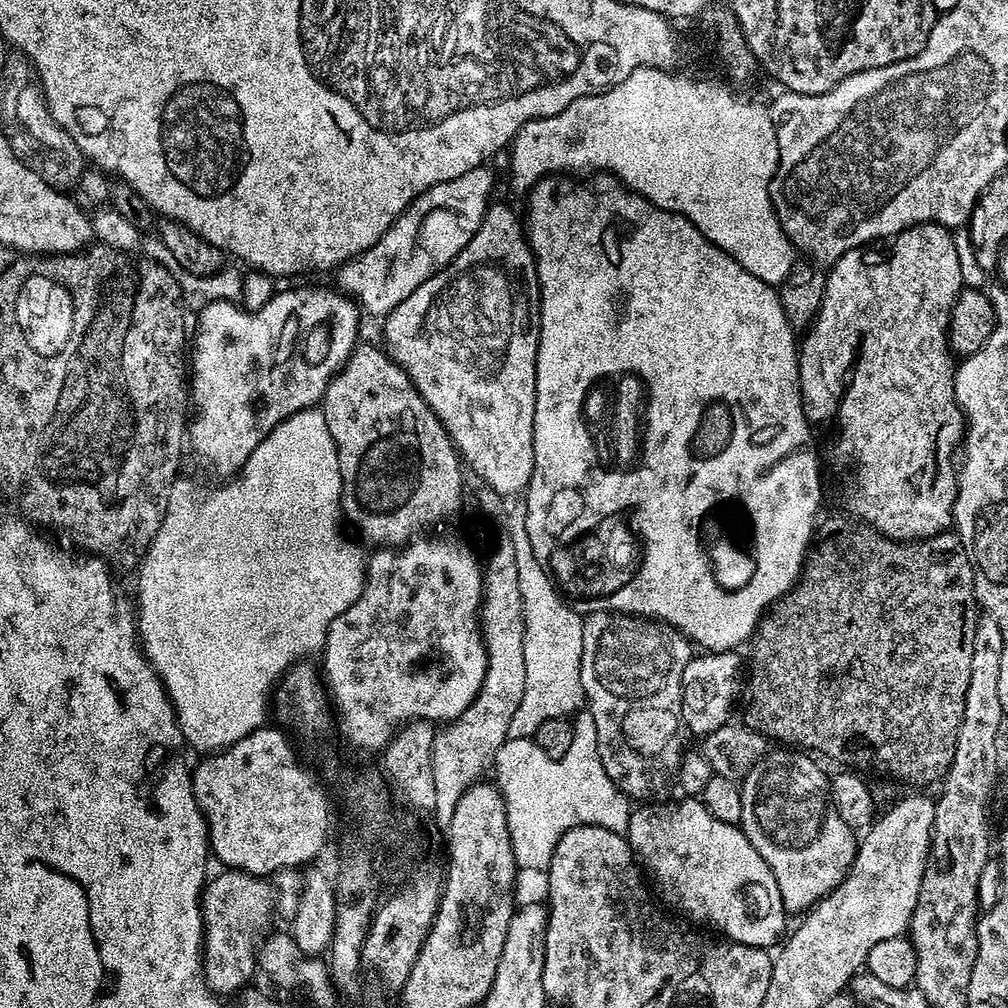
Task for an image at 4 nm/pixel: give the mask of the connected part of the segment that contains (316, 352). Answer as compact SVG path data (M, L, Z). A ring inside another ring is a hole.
M331 287L328 288L288 288L285 292L277 291L266 303L263 304L258 309L248 311L243 307L237 306L235 308L233 301L229 300L212 300L210 303L205 305L203 309L198 312L198 318L200 321L196 324L196 345L191 345L190 348L190 404L194 409L194 415L191 417L190 423L186 428L186 440L190 445L190 452L192 448L192 452L196 455L196 460L201 464L202 467L205 468L206 471L209 472L212 476L224 476L220 478L231 478L236 475L237 472L243 468L244 464L250 458L250 454L255 450L255 448L266 439L270 435L270 433L279 426L283 420L286 418L290 418L296 412L301 412L304 408L315 408L317 405L321 403L324 399L324 391L328 389L328 383L332 381L333 376L336 375L337 372L340 371L341 368L344 367L346 361L350 358L350 354L352 353L353 348L356 347L358 343L358 337L356 335L360 332L360 316L362 317L361 309L358 307L355 300L352 299L351 296L345 296L343 292L339 290L333 290Z

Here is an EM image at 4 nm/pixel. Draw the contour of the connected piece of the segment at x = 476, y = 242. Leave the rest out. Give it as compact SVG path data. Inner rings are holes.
M493 203L480 223L480 229L466 242L466 246L444 267L441 272L431 276L410 298L406 298L393 312L383 317L383 347L392 362L397 364L410 379L418 394L430 406L430 410L442 422L448 431L448 437L455 444L463 463L468 464L481 476L487 487L493 488L497 494L511 498L515 492L523 493L528 487L534 470L534 406L536 405L536 355L538 354L538 338L540 337L540 283L536 277L536 265L532 259L532 248L528 245L525 225L516 217L512 208L504 204Z

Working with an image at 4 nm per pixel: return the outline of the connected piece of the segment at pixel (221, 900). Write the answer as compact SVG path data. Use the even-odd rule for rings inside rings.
M220 870L214 876L200 893L200 913L204 923L204 981L217 997L225 998L231 992L239 993L245 987L243 984L252 975L257 975L258 945L265 935L264 927L274 920L276 893L265 877L252 876L249 872Z

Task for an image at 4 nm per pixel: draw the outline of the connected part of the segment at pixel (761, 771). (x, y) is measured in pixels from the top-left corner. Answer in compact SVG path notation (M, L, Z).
M784 750L788 752L769 751L739 781L742 794L742 827L746 838L762 854L766 866L774 874L778 882L778 890L782 894L785 913L803 914L816 901L827 896L840 885L848 867L856 857L857 833L849 824L842 822L842 814L838 814L832 797L829 795L829 773L824 773L815 764L811 755L800 750Z

